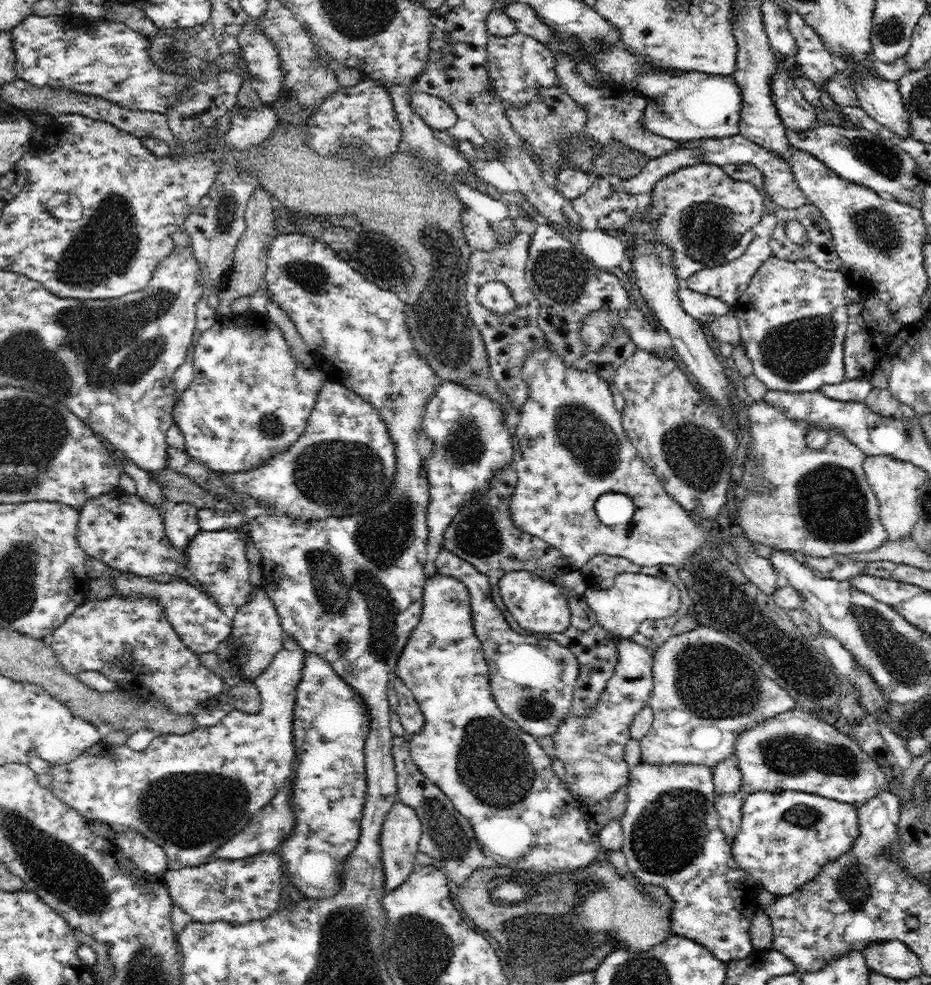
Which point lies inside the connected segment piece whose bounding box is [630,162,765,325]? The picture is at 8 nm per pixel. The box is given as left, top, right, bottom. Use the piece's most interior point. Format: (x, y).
(706, 216)

